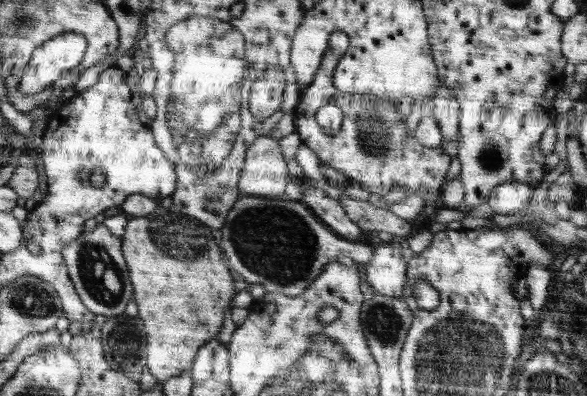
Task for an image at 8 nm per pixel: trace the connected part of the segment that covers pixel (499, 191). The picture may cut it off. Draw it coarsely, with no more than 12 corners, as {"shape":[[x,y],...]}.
{"shape":[[518,181],[493,189],[491,212],[514,216],[530,204],[532,188]]}

